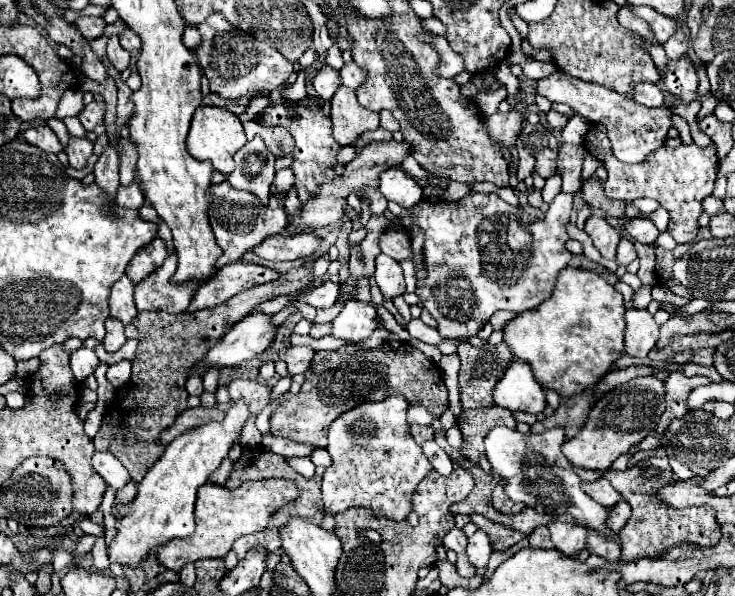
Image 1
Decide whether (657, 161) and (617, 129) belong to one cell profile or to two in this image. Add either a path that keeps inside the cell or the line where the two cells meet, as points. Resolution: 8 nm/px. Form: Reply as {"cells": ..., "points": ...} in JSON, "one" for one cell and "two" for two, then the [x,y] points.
{"cells":"two","points":[[630,165],[644,162],[652,152],[659,150],[661,145],[665,145]]}

